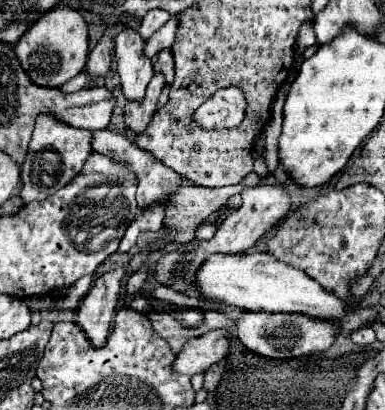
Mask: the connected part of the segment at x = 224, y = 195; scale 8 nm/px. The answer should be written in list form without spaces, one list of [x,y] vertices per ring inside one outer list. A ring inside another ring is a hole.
[[[248,173],[244,177],[244,181],[236,183],[236,185],[228,185],[228,187],[202,187],[202,185],[184,185],[180,189],[180,193],[176,193],[176,197],[172,197],[172,201],[168,201],[168,209],[166,209],[166,217],[164,217],[164,227],[168,229],[176,229],[176,241],[178,243],[188,243],[194,239],[194,233],[196,233],[196,227],[206,221],[208,217],[212,217],[226,201],[228,197],[240,193],[244,187],[248,185],[258,185],[262,181],[262,177],[258,173]]]

